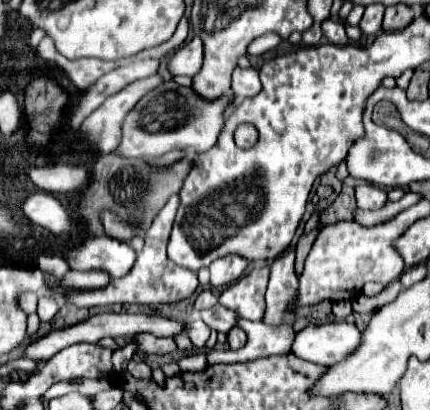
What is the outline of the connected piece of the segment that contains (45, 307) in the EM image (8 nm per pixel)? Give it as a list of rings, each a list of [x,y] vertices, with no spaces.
[[[39,297],[37,315],[39,315],[41,323],[49,321],[49,319],[55,315],[55,311],[59,311],[59,303],[57,303],[55,299],[51,299],[51,297]]]

